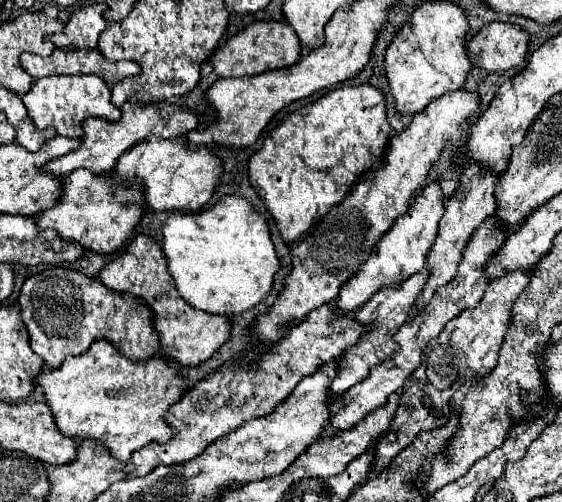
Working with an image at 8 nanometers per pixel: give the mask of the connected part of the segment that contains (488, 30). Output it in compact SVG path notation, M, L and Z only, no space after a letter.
M493 21L487 23L479 29L479 33L467 41L467 49L469 49L469 59L473 61L473 71L469 73L469 77L473 81L479 81L481 77L485 77L485 73L495 73L495 71L507 71L511 67L519 67L525 61L527 55L527 47L529 47L529 39L531 35L515 23L507 23L507 21Z

